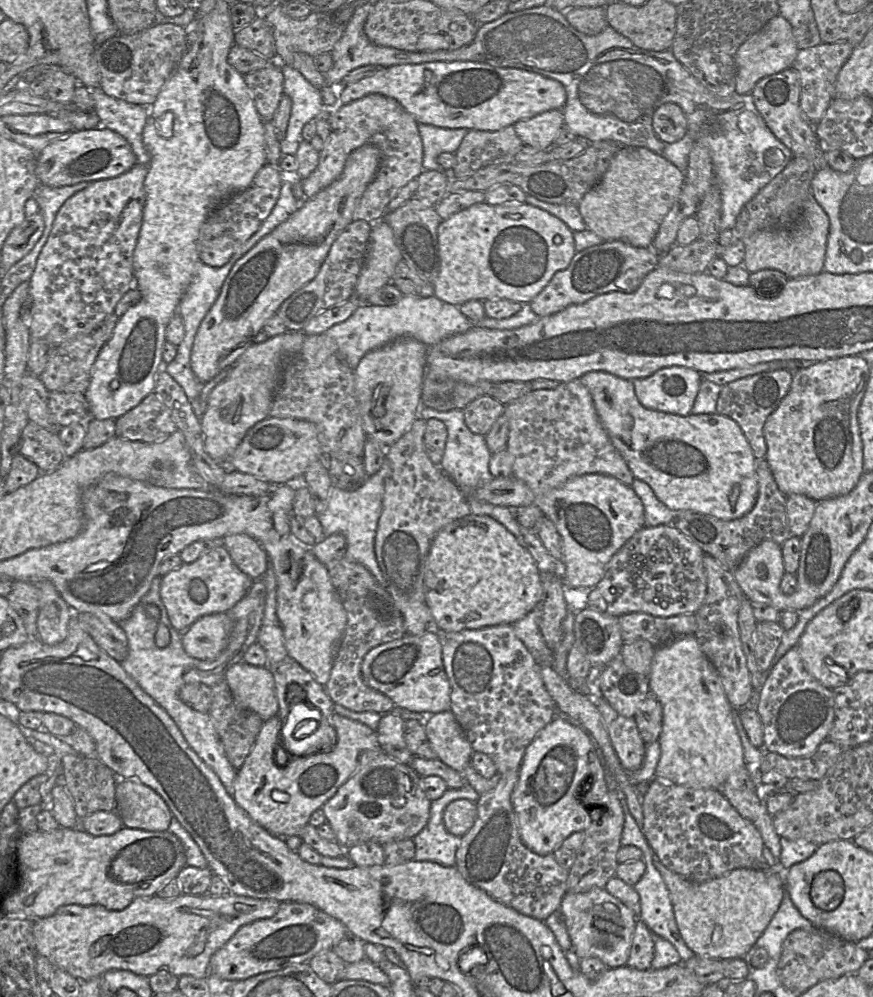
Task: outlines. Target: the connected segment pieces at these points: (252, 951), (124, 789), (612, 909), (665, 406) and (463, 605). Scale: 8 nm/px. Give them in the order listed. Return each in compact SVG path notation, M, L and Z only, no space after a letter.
M280 902L278 912L273 917L257 920L239 928L234 936L224 946L222 946L213 954L209 962L209 972L214 973L225 980L244 980L260 973L280 970L292 964L306 963L318 953L333 949L347 934L347 928L339 920L331 917L330 915L326 914L313 905L299 902Z
M118 778L116 784L116 812L123 826L145 831L165 831L172 813L162 799L150 787L136 780Z
M605 888L584 893L567 892L561 901L559 912L571 940L571 949L580 960L596 957L607 968L626 965L638 917L619 899L609 894Z
M671 366L653 375L633 381L640 404L650 410L687 416L702 382L702 374L694 369Z
M471 514L458 519L441 529L434 537L428 556L425 562L424 570L424 588L425 600L437 624L437 627L447 632L460 632L462 630L478 630L485 627L510 624L513 625L522 619L529 612L534 610L542 594L542 585L540 582L540 573L536 563L528 550L521 547L515 536L510 533L501 523L487 515Z

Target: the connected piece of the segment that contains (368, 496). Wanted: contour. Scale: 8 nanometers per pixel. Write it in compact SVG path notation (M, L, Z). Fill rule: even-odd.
M385 465L376 474L368 476L365 483L355 491L344 491L332 486L328 505L322 514L315 515L322 526L325 537L342 534L347 542L344 558L364 565L377 582L385 588L385 582L375 556L375 536L382 512Z

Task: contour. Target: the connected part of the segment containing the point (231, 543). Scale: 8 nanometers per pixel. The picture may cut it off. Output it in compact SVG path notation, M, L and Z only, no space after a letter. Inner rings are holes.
M231 534L223 538L223 547L234 564L250 579L261 579L266 573L268 555L256 539L247 534Z

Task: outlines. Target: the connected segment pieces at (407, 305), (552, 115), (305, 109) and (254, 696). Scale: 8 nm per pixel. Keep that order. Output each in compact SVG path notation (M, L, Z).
M404 295L397 304L391 306L360 304L348 320L331 327L324 334L336 342L339 350L354 371L368 352L384 347L400 338L414 338L426 346L432 347L451 336L465 333L471 330L472 327L513 330L534 323L537 318L530 304L522 304L521 310L509 318L492 319L485 316L477 322L471 322L460 312L459 307L439 300L435 296Z
M555 109L520 120L513 127L524 144L539 150L548 150L555 145L564 124L563 110Z
M281 64L280 68L284 77L284 93L292 100L287 132L285 138L280 141L280 150L283 155L295 155L303 140L303 126L310 121L315 121L318 116L325 116L325 104L319 89L314 87L298 70L291 66Z
M243 660L232 665L223 679L238 707L255 712L263 721L278 715L274 678L266 666L253 666Z

